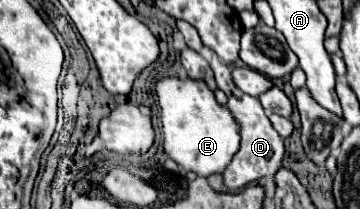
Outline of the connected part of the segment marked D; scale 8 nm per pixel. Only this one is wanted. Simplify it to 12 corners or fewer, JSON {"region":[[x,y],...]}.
{"region":[[210,59],[218,89],[240,127],[240,149],[224,185],[242,189],[282,167],[284,139],[260,101],[232,85],[230,67]]}

